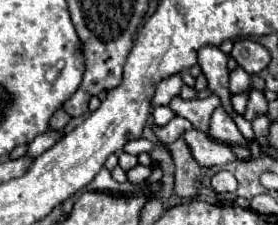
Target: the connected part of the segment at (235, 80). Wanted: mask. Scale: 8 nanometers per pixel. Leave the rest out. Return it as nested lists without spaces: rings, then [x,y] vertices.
[[[237,67],[229,75],[229,91],[237,95],[237,93],[249,93],[249,89],[251,89],[251,75],[245,73],[241,67]]]

